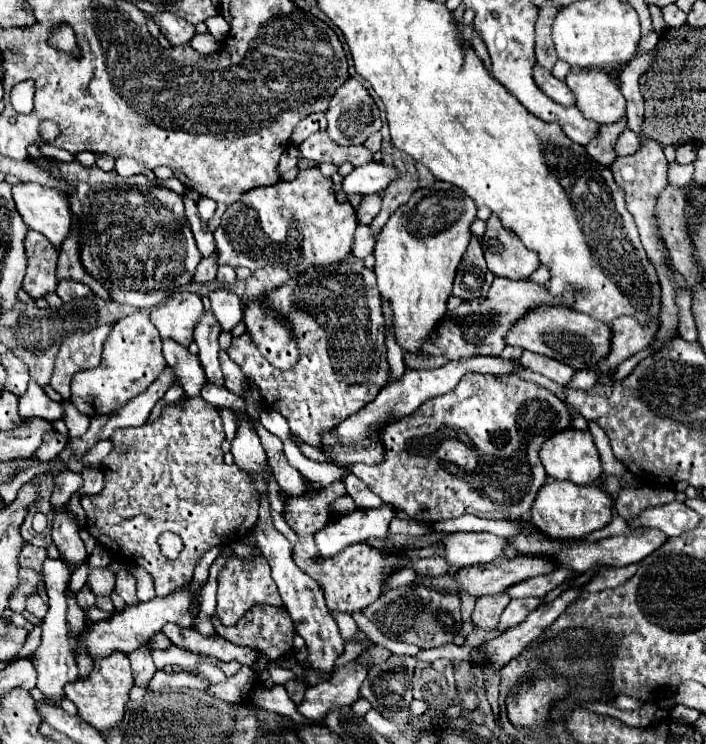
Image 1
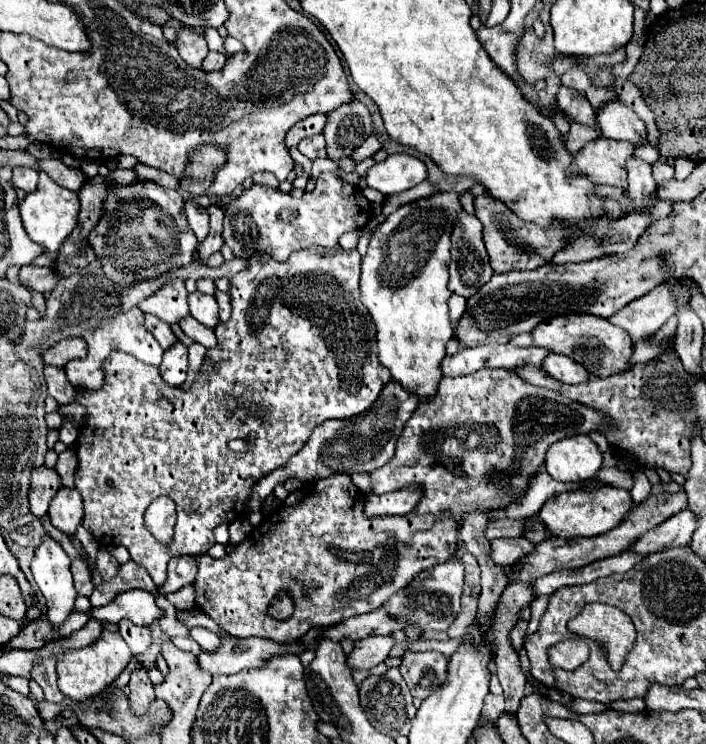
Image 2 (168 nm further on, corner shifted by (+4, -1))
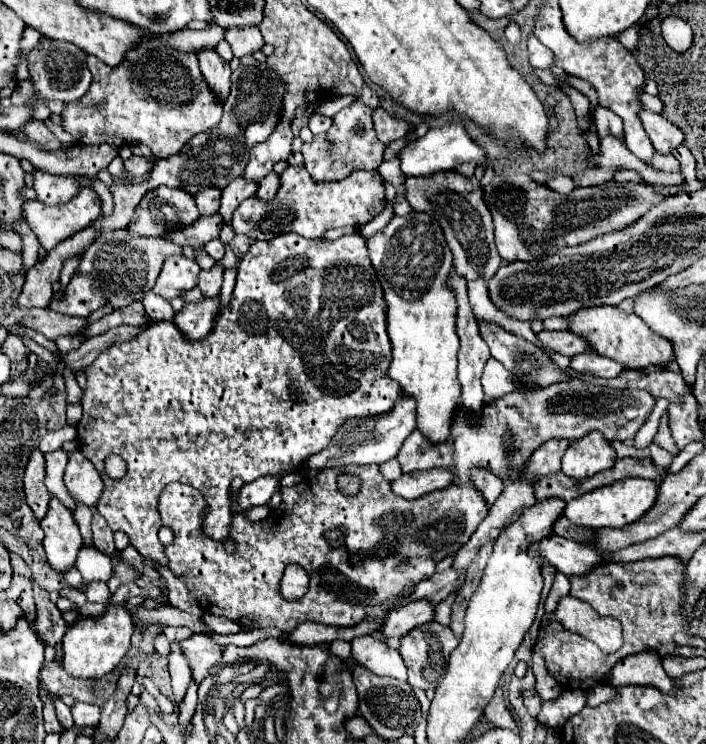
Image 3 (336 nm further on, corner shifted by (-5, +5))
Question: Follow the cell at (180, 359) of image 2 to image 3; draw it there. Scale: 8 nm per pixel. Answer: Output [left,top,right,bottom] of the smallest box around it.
[173,295,221,341]

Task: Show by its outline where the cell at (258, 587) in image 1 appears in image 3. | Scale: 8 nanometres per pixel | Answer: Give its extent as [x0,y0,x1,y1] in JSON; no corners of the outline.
[159,465,489,631]

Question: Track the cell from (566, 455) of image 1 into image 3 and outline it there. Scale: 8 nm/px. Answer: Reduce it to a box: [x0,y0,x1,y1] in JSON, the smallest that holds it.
[563,433,615,481]

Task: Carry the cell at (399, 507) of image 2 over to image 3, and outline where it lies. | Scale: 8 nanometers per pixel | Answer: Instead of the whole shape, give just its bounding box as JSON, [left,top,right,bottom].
[393,467,453,499]

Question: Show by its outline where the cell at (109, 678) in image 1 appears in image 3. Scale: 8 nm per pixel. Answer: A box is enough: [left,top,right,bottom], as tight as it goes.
[63,605,131,679]

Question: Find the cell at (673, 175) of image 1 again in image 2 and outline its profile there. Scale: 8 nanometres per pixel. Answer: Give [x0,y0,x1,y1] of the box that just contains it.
[652,163,674,183]

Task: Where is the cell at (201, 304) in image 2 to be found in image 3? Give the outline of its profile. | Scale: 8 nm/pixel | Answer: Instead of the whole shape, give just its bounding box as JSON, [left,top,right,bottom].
[197,263,225,297]

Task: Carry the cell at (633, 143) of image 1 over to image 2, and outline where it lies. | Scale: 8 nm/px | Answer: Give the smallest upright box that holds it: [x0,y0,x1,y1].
[568,137,634,191]

